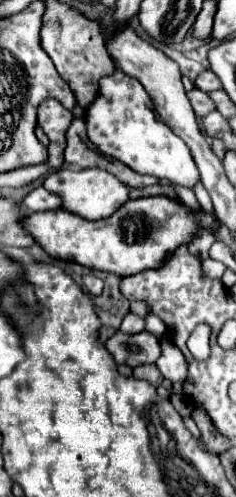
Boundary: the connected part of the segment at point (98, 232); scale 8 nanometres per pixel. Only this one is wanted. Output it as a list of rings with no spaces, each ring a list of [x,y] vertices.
[[[163,195],[127,201],[105,221],[85,221],[83,217],[73,217],[73,213],[65,213],[63,209],[31,213],[23,219],[23,229],[53,259],[73,261],[89,269],[117,273],[119,277],[163,265],[169,259],[169,253],[177,245],[189,243],[199,227],[213,231],[219,223],[207,213],[193,215],[183,203]]]

